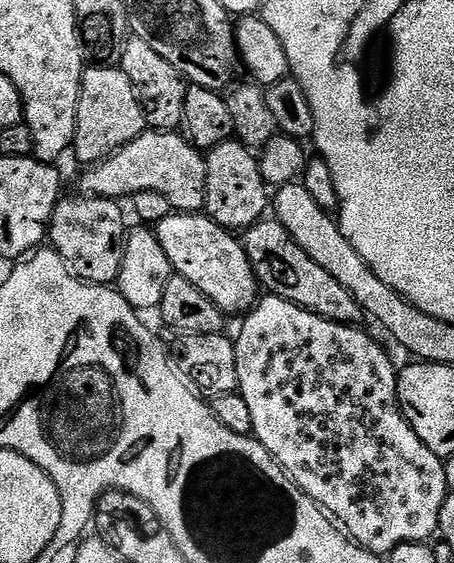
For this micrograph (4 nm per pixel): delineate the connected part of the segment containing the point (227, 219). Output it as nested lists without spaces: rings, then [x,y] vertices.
[[[233,139],[207,150],[204,209],[207,216],[229,231],[246,230],[269,212],[270,189],[259,170],[257,154],[247,145]]]

